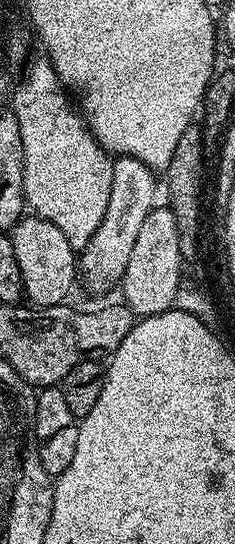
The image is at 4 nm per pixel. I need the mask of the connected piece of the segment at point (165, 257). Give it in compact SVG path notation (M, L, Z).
M154 208L147 220L139 228L139 237L135 240L135 248L127 260L125 275L119 283L119 291L124 305L141 318L150 318L161 314L164 310L174 309L177 292L183 285L181 279L183 261L179 252L178 229L175 216L168 208Z

